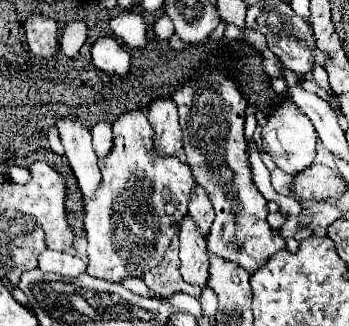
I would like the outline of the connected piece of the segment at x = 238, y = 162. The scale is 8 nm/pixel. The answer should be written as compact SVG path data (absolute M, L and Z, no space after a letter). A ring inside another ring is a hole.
M219 66L203 68L191 84L173 96L179 108L183 128L183 150L187 164L199 186L207 190L215 208L215 222L207 236L207 250L227 262L235 262L249 272L261 268L275 252L285 248L281 234L273 232L267 224L267 200L251 182L251 168L245 154L245 98L235 82L227 78ZM223 166L223 170L219 170Z

